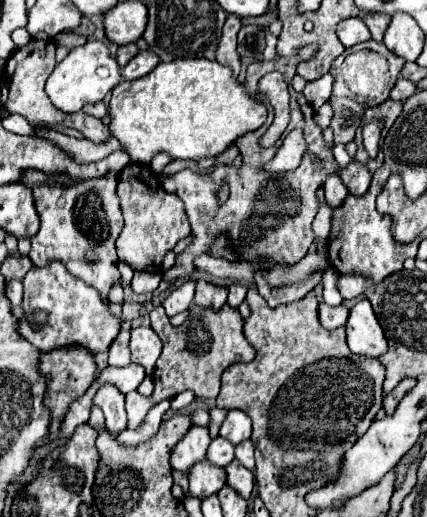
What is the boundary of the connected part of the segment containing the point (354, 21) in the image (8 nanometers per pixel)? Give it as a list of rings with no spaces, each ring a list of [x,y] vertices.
[[[348,18],[348,20],[340,22],[338,28],[336,28],[336,34],[338,34],[340,42],[346,48],[354,46],[358,42],[370,40],[370,32],[368,32],[368,28],[366,28],[366,24],[364,24],[362,18]]]

